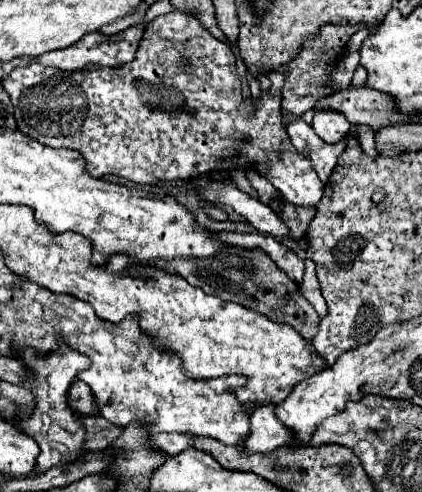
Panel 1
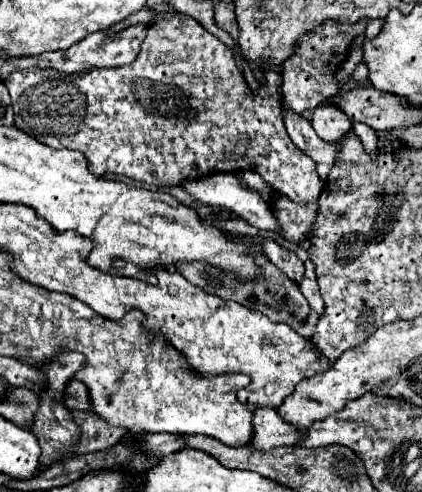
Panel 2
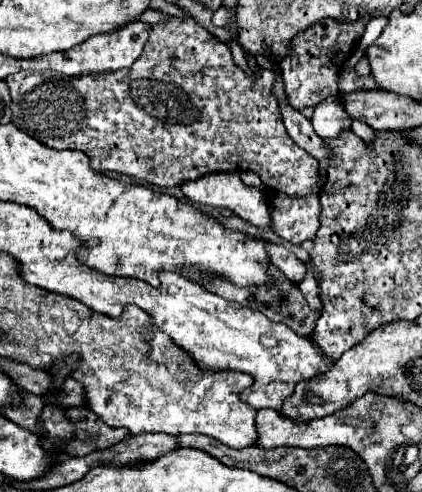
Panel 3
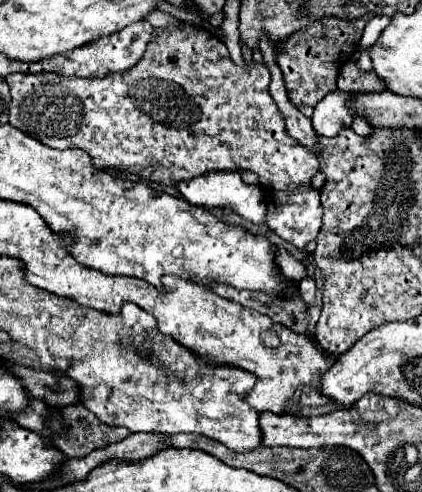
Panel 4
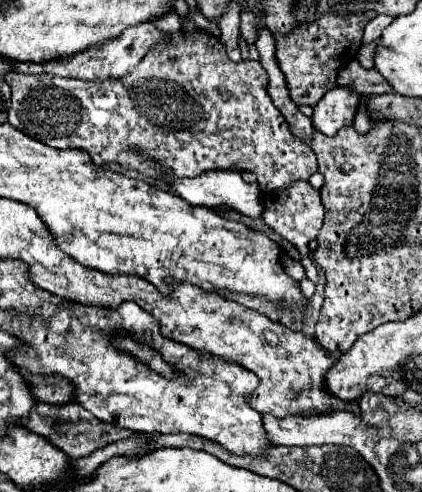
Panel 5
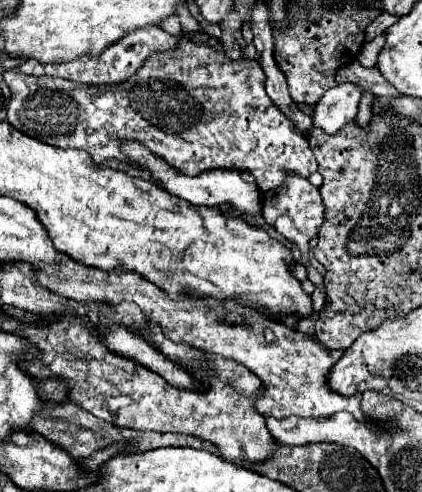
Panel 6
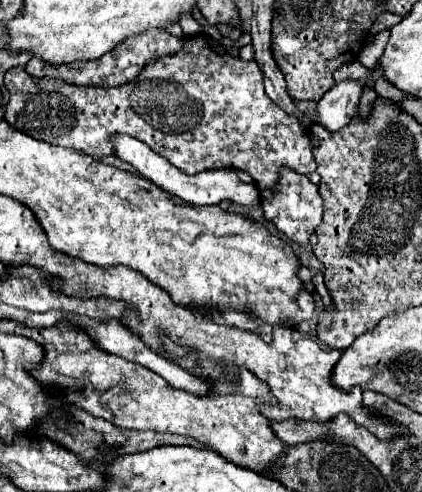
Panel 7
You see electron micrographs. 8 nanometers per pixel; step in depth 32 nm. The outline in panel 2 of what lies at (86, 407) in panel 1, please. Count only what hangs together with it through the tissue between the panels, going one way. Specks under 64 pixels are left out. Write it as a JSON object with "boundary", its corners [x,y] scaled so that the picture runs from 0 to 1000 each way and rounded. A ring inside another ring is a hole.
{"boundary":[[[171,772],[156,789],[152,821],[166,833],[218,833],[218,821],[209,821],[209,789],[204,780],[190,780],[190,772]]]}

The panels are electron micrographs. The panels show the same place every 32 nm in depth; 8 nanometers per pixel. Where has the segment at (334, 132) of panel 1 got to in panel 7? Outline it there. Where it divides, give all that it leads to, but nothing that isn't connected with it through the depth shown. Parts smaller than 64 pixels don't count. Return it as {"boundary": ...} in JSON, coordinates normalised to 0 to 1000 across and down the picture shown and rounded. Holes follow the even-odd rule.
{"boundary":[[[815,163],[787,175],[749,215],[749,252],[777,260],[777,268],[801,268],[848,232],[853,191],[858,171],[839,163]]]}

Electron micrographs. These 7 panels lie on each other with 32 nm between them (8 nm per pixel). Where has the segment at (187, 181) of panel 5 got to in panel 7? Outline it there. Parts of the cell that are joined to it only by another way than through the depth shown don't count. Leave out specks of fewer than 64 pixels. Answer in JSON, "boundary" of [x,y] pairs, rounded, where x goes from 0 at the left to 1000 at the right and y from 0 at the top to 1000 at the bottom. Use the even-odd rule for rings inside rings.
{"boundary":[[[270,276],[265,289],[270,289],[270,301],[275,301],[275,317],[289,329],[318,337],[336,358],[360,366],[370,378],[389,382],[393,390],[403,390],[403,394],[412,394],[412,398],[422,398],[422,402],[431,402],[431,407],[441,407],[450,415],[464,415],[464,419],[493,415],[493,419],[502,419],[502,415],[521,415],[531,407],[545,407],[545,411],[559,411],[569,419],[597,423],[602,415],[616,411],[616,390],[611,390],[607,374],[578,374],[555,346],[493,346],[493,350],[445,358],[445,354],[427,350],[422,341],[412,341],[398,325],[389,325],[370,309],[360,309],[346,293],[336,293],[322,280]]]}

